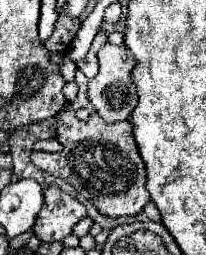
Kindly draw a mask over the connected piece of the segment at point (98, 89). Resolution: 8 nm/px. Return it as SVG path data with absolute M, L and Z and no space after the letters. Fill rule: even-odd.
M105 44L97 52L97 58L99 58L99 74L89 82L89 88L87 88L89 100L93 102L97 114L105 122L129 120L131 112L137 106L137 90L135 90L135 84L131 80L131 70L137 66L137 60L129 52L129 48L113 46L113 44Z

